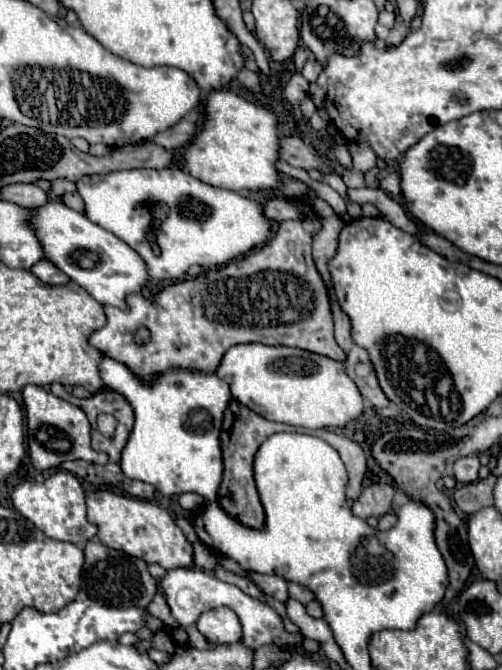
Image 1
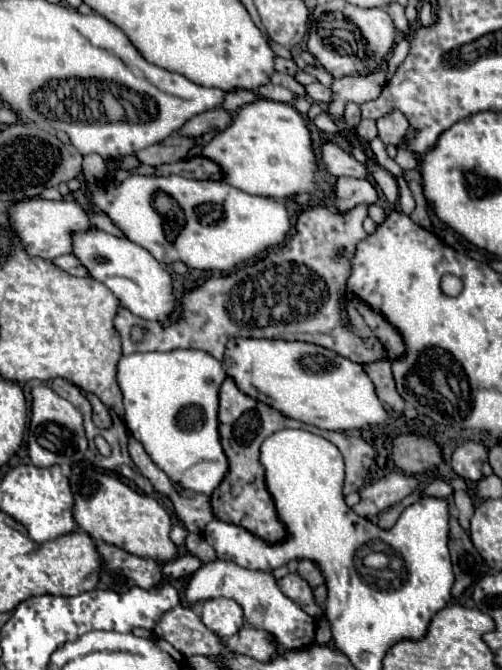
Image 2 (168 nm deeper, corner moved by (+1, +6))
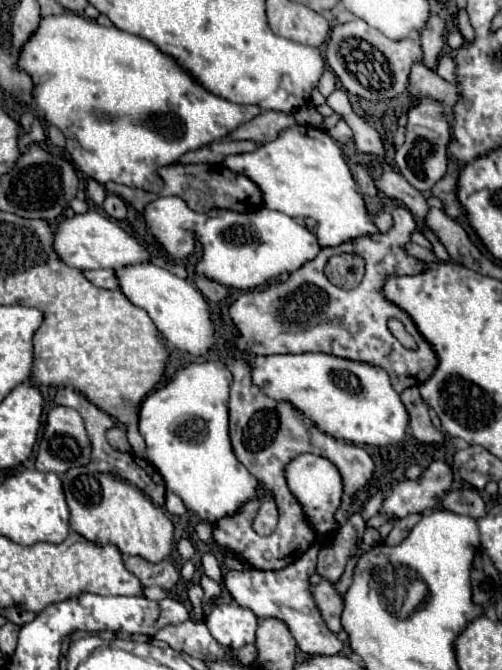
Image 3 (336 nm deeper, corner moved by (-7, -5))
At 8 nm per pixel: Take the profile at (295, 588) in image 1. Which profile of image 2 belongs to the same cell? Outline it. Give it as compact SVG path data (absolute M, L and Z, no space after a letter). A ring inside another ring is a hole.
M301 560L299 566L297 566L297 572L299 572L299 576L301 576L311 588L317 588L317 586L321 586L321 584L325 582L323 576L321 576L321 572L317 570L317 566L315 566L313 562L309 562L309 560Z

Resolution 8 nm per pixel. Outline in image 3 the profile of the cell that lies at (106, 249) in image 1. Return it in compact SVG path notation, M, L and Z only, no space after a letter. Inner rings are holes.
M153 263L123 267L117 271L117 277L121 283L121 291L127 295L127 299L149 313L157 329L171 345L193 357L201 357L217 345L217 333L213 327L209 303L201 295L201 291L195 289L189 281L179 279L177 275Z

